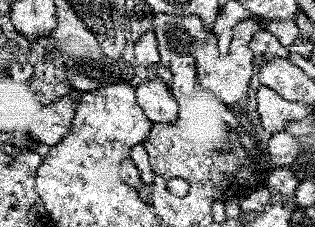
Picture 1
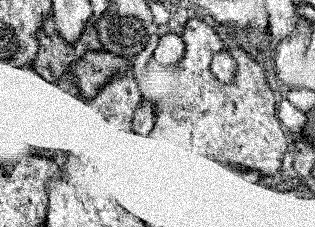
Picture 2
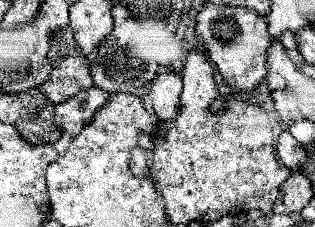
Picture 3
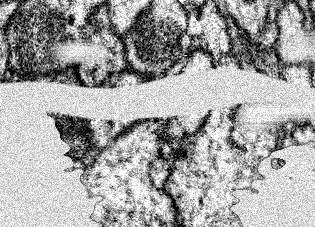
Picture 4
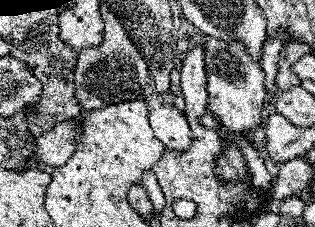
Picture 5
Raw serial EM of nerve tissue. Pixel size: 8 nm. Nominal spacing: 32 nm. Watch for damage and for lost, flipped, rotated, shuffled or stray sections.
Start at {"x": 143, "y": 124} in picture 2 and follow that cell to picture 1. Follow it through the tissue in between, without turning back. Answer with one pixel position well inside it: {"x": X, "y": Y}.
{"x": 129, "y": 174}

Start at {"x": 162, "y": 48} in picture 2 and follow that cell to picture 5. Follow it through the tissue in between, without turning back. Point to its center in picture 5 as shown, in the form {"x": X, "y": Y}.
{"x": 170, "y": 127}

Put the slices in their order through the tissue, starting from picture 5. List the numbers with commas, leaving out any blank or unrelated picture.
5, 1, 3, 4, 2

